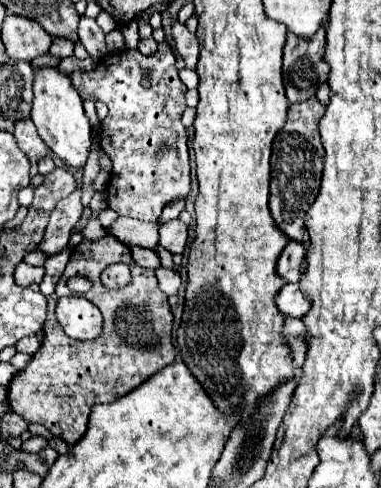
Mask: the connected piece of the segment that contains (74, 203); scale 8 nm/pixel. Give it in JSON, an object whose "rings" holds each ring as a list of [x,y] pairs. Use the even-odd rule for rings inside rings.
{"rings":[[[77,188],[70,197],[62,199],[62,203],[56,205],[56,209],[50,215],[50,223],[46,227],[44,239],[38,245],[38,251],[42,251],[46,257],[52,257],[62,251],[62,247],[68,245],[70,233],[74,229],[74,221],[78,221],[83,213],[81,203],[81,188]]]}

